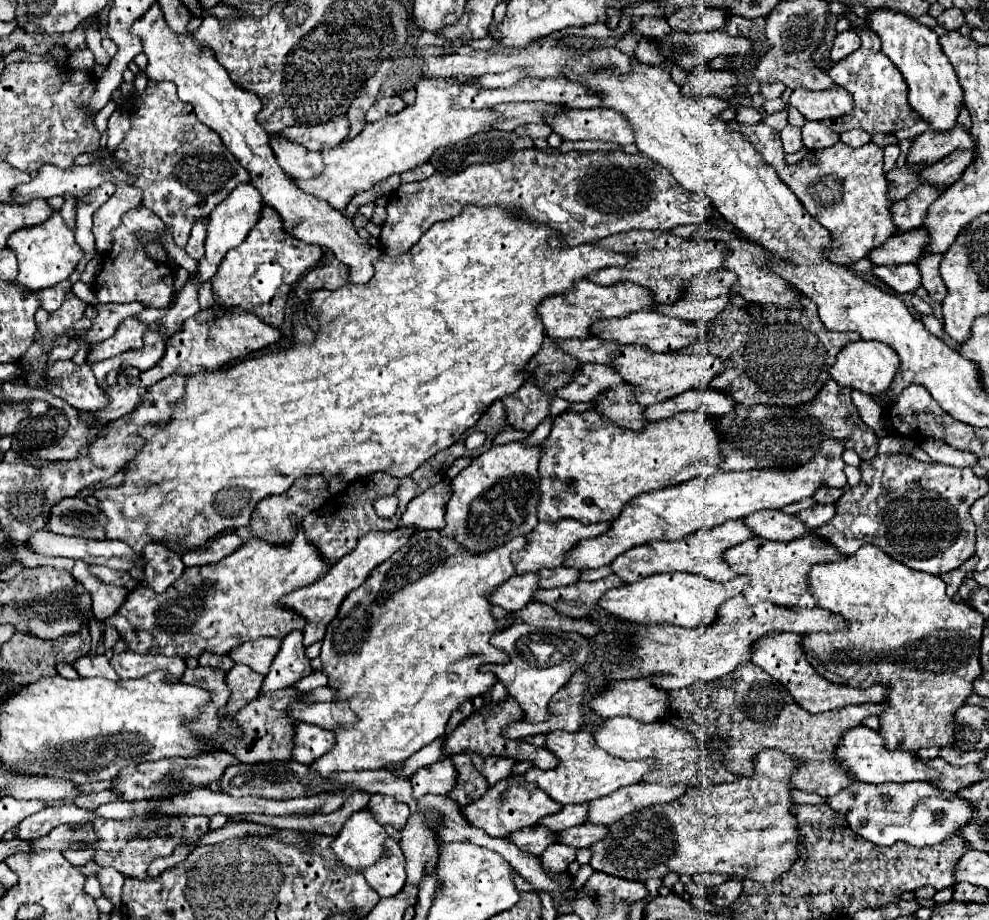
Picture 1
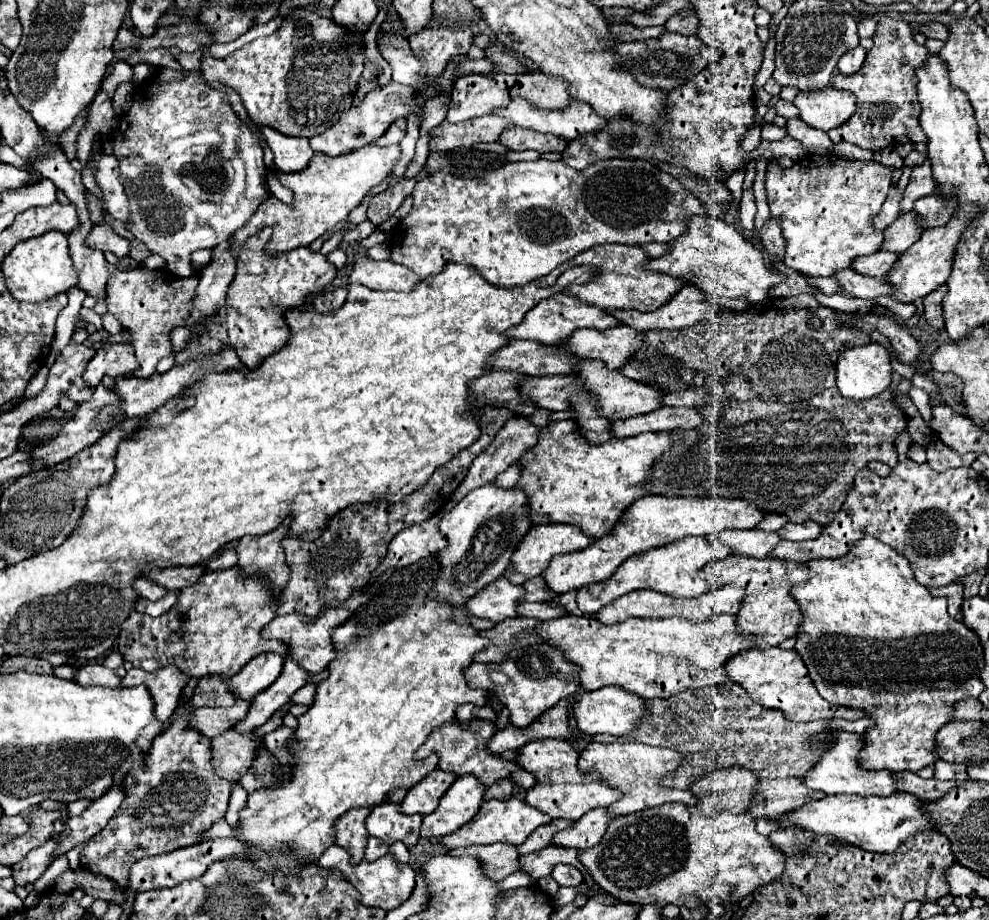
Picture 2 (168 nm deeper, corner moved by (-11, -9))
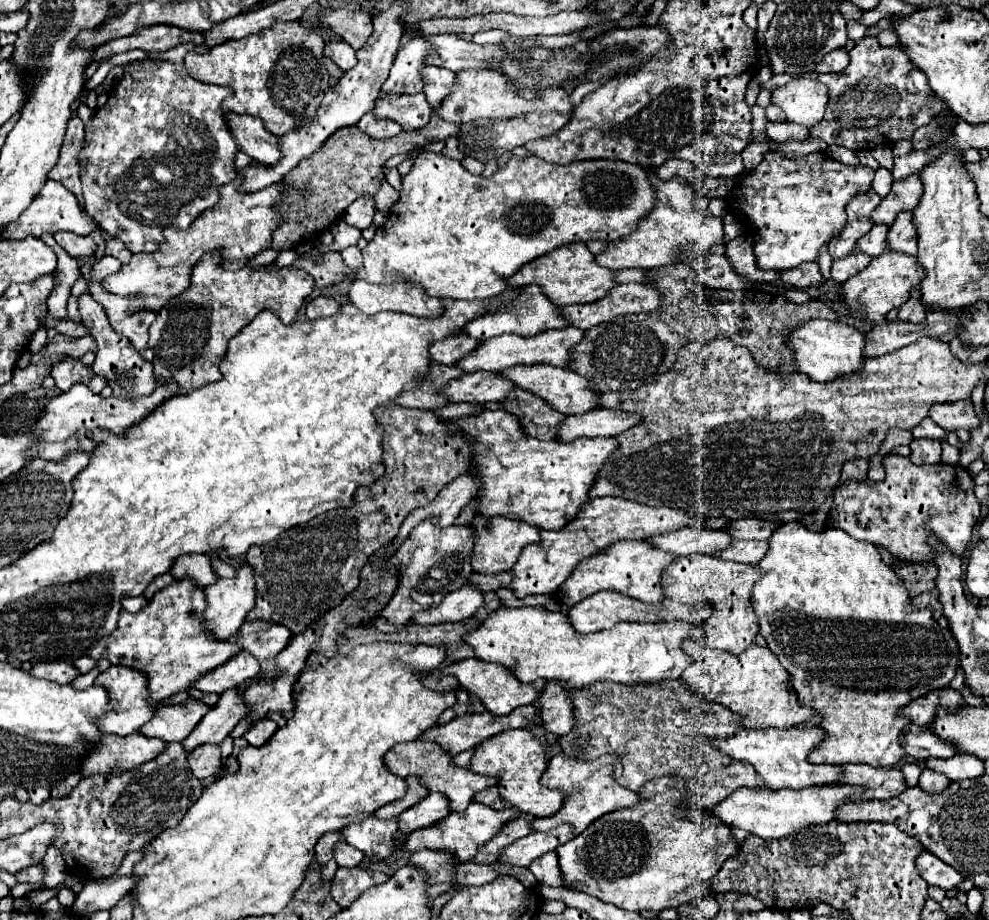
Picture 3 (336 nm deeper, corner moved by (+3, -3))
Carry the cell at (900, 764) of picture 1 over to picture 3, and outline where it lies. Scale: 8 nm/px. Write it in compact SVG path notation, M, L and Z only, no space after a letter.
M791 727L791 729L739 729L737 735L729 739L717 739L717 747L737 761L747 761L755 765L757 773L769 783L771 789L805 789L815 785L839 783L845 775L843 767L837 765L815 765L809 763L809 753L827 739L821 727Z

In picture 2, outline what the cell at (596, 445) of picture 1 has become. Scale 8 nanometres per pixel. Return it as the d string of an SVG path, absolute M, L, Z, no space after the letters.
M555 421L555 423L549 423L547 427L541 427L539 429L539 441L527 449L521 457L519 457L519 467L521 467L521 479L519 479L519 489L523 489L527 493L527 505L529 505L529 511L527 511L527 517L531 517L533 523L567 523L567 525L575 525L579 527L587 537L593 537L593 539L599 539L599 537L605 537L611 533L611 529L615 527L619 515L633 503L637 501L639 497L647 495L649 491L641 489L639 483L643 483L649 475L651 475L651 465L657 457L661 457L667 449L673 447L673 439L669 433L643 433L643 435L637 435L637 437L627 437L627 439L613 439L613 441L607 441L603 445L587 445L587 439L579 433L579 427L573 423L573 421Z

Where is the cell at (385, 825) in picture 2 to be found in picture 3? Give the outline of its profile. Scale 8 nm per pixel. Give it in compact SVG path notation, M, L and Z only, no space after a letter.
M367 815L363 821L351 823L343 829L345 841L373 857L373 861L381 861L393 853L395 833L397 819L377 819L375 815Z

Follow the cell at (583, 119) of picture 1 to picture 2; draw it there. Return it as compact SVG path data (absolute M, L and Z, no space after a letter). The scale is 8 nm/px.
M515 97L515 101L511 101L511 105L507 105L507 109L495 109L497 117L503 117L519 127L525 127L525 129L533 129L533 131L539 131L539 133L551 133L551 135L557 135L557 137L563 137L567 141L575 139L577 135L583 135L583 133L593 133L593 131L599 131L599 129L605 129L607 121L601 119L593 109L591 105L583 103L583 101L577 101L577 99L571 99L571 105L567 105L567 109L539 109L527 101L523 101L523 97Z

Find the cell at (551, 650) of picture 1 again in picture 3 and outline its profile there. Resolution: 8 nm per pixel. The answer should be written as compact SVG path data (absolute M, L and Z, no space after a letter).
M463 659L463 661L457 661L457 663L451 663L443 669L445 675L455 675L459 685L477 695L481 699L481 703L495 715L509 715L515 707L521 707L521 705L529 705L533 701L537 701L539 693L543 691L543 685L539 683L521 683L515 673L505 667L505 665L499 665L499 663L485 663L481 659Z

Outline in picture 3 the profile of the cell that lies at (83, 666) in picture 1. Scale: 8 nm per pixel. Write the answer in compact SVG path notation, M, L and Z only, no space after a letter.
M65 661L37 663L37 665L33 665L33 669L29 673L35 675L35 677L41 677L41 679L49 679L49 681L61 683L61 685L73 683L73 679L77 679L81 675L77 667L73 667L71 663L65 663Z

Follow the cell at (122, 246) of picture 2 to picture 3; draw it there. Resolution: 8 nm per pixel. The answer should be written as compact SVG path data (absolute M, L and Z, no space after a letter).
M57 233L53 237L71 257L91 257L97 249L97 243L91 235L79 237L79 235L73 235L73 233Z

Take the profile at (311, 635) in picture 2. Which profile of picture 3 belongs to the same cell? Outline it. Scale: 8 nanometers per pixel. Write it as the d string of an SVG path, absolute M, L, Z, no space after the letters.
M255 619L255 621L245 621L237 631L235 639L231 637L229 641L241 643L245 651L251 651L261 663L261 673L275 679L279 675L275 657L287 647L291 635L293 635L291 629L285 625Z

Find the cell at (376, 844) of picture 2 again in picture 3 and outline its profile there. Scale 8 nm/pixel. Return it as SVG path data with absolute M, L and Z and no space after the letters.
M343 841L341 847L337 847L337 863L339 863L341 867L359 865L363 859L365 859L365 853L363 853L363 851L357 851L355 847L351 847L351 845L345 843L345 841Z

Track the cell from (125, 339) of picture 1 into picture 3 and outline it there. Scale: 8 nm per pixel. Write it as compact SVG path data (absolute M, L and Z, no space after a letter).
M67 357L61 363L55 363L51 377L55 379L55 385L61 391L69 391L69 387L73 387L79 381L83 381L85 385L89 385L91 391L97 391L97 393L101 393L101 389L107 385L107 381L101 375L97 377L97 373L93 373L93 369L89 365L81 363L81 359L73 359L73 357Z

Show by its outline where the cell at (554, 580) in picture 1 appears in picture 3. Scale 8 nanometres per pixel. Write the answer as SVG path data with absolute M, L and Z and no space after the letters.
M513 571L501 573L501 575L479 575L479 573L473 573L469 577L469 583L477 585L481 591L497 591L499 587L509 587L509 581L513 581Z

